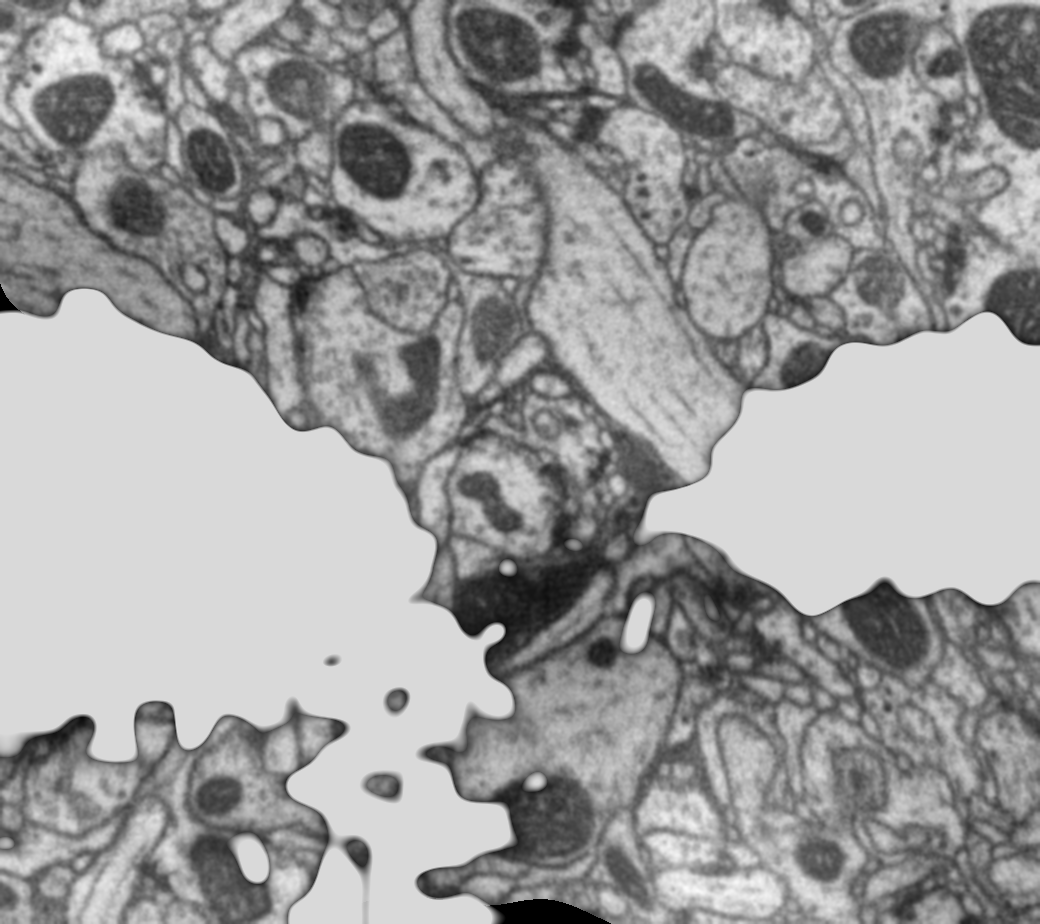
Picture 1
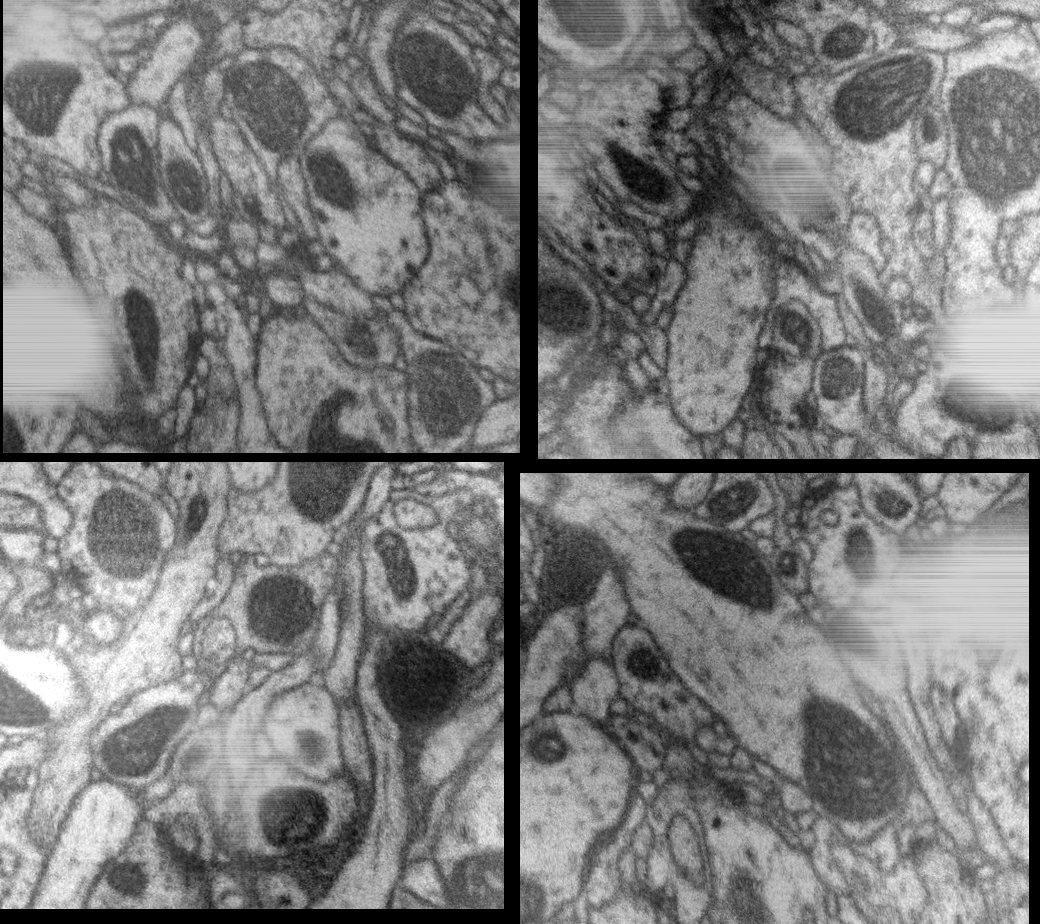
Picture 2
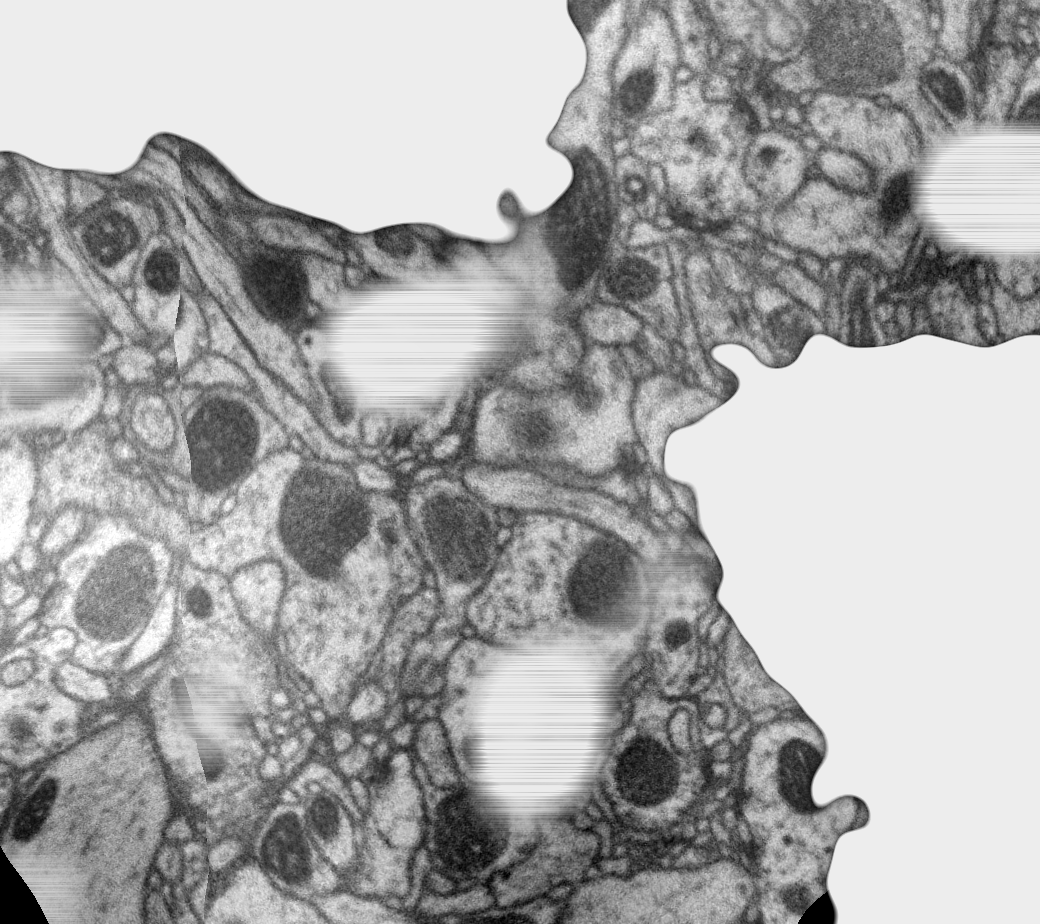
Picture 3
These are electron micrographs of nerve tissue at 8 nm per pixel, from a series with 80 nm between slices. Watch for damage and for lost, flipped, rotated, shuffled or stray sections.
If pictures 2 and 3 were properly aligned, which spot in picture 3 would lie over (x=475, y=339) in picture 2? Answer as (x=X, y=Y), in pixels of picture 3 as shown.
(x=519, y=571)

